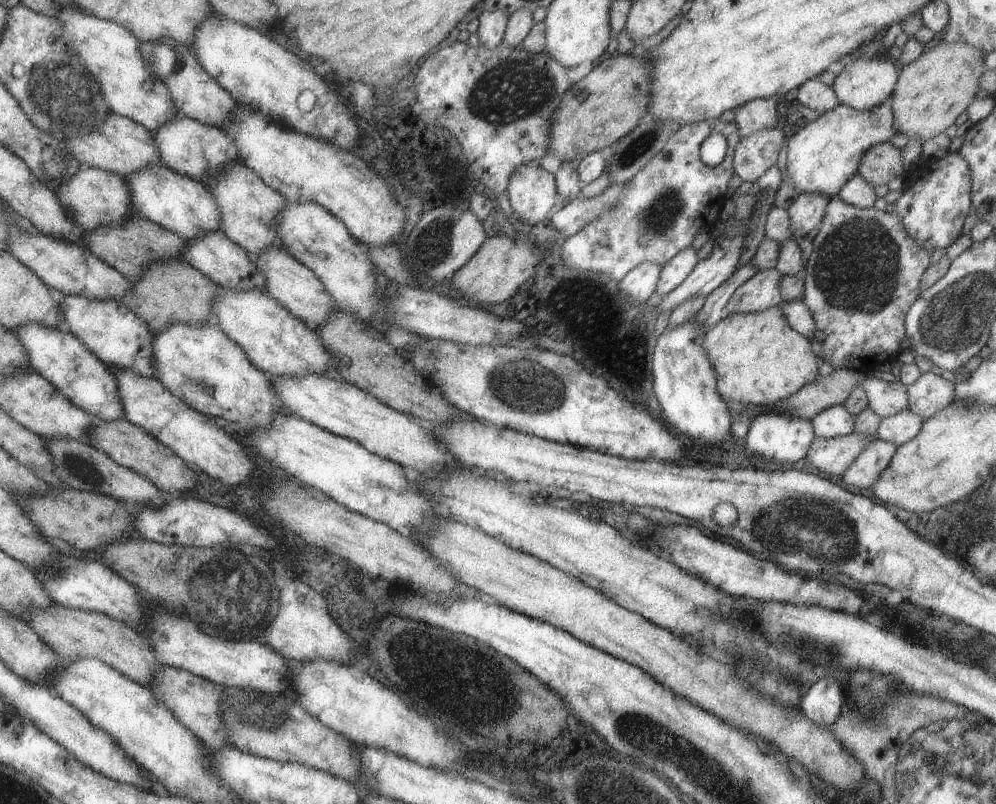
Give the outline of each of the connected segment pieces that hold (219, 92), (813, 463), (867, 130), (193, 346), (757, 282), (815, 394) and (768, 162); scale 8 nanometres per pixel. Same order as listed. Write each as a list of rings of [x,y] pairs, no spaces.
[[[189,60],[185,62],[185,70],[183,70],[183,76],[179,80],[179,76],[175,76],[175,80],[171,80],[173,76],[169,76],[167,80],[163,80],[167,92],[169,92],[169,98],[173,100],[175,108],[177,108],[177,114],[181,116],[189,116],[193,120],[199,120],[201,124],[207,124],[207,126],[223,126],[225,120],[229,118],[229,114],[237,108],[237,102],[235,98],[231,98],[231,94],[227,90],[223,90],[207,72],[203,66],[197,64],[197,60]]]
[[[849,434],[849,436],[841,436],[841,438],[815,438],[809,444],[807,450],[807,466],[811,466],[809,470],[813,472],[825,472],[825,474],[835,474],[841,476],[849,464],[859,456],[859,452],[871,442],[875,440],[877,434],[871,436],[861,436],[861,434]]]
[[[889,100],[867,112],[837,104],[833,110],[819,114],[817,120],[807,122],[787,140],[787,178],[791,180],[797,196],[815,194],[833,198],[839,194],[843,184],[857,174],[863,152],[875,144],[889,142],[895,134],[897,128]]]
[[[215,320],[199,328],[173,322],[161,332],[153,332],[151,344],[155,380],[207,418],[219,416],[255,430],[267,426],[277,412],[283,412],[281,402],[271,390],[271,376],[253,366],[243,348],[235,344]]]
[[[773,268],[773,270],[767,270],[767,272],[755,272],[755,276],[751,276],[747,282],[743,282],[727,300],[725,304],[725,312],[729,316],[735,316],[735,314],[757,314],[757,312],[763,312],[767,308],[775,308],[775,306],[781,306],[783,304],[783,296],[781,296],[781,288],[779,288],[779,280],[781,280],[781,274]]]
[[[835,370],[835,372],[831,372],[831,376],[827,376],[827,378],[819,378],[819,376],[817,376],[815,382],[799,388],[793,396],[789,396],[789,398],[785,398],[785,400],[779,400],[779,402],[775,402],[775,404],[771,404],[771,406],[743,406],[743,404],[739,404],[739,402],[725,402],[725,404],[727,404],[727,410],[729,410],[729,414],[731,414],[731,422],[733,422],[735,418],[743,418],[743,422],[747,422],[747,426],[749,426],[749,422],[753,422],[757,416],[767,414],[767,412],[789,414],[789,416],[793,416],[793,418],[811,420],[815,414],[819,414],[819,412],[823,412],[823,410],[827,410],[827,408],[831,408],[831,406],[843,406],[843,402],[851,396],[853,388],[859,386],[863,380],[865,380],[865,372]]]
[[[779,128],[759,130],[747,138],[741,138],[733,156],[735,174],[743,182],[755,184],[771,166],[777,164],[777,154],[783,146],[783,138],[785,134]]]

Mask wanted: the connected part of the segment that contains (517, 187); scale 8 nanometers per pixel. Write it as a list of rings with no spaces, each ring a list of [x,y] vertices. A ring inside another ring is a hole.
[[[539,164],[519,166],[509,178],[505,194],[511,202],[515,218],[533,228],[549,218],[549,212],[557,202],[555,176],[551,176]]]

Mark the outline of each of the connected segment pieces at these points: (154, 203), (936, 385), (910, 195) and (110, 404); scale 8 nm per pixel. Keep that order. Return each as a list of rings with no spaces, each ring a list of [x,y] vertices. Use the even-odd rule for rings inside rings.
[[[151,164],[147,168],[141,168],[139,172],[131,172],[123,180],[127,182],[131,204],[137,214],[163,226],[169,232],[175,232],[185,242],[197,238],[203,232],[219,230],[219,212],[203,182],[197,182],[189,176],[179,176],[163,164]]]
[[[921,374],[907,392],[907,410],[917,414],[923,422],[933,418],[939,410],[947,408],[955,400],[955,384],[945,382],[935,374]]]
[[[947,152],[943,158],[927,164],[927,172],[905,186],[903,194],[895,202],[893,214],[897,214],[905,232],[913,242],[933,254],[935,250],[949,248],[959,236],[963,236],[965,218],[971,214],[971,174],[969,166],[959,152]]]
[[[29,322],[15,330],[17,338],[23,342],[25,356],[29,360],[29,368],[43,376],[47,382],[53,384],[57,394],[65,396],[73,406],[85,410],[87,414],[101,418],[105,422],[121,420],[123,408],[117,394],[117,382],[115,376],[109,372],[109,368],[93,354],[89,352],[77,336],[69,334],[65,328],[47,328],[37,322]]]

